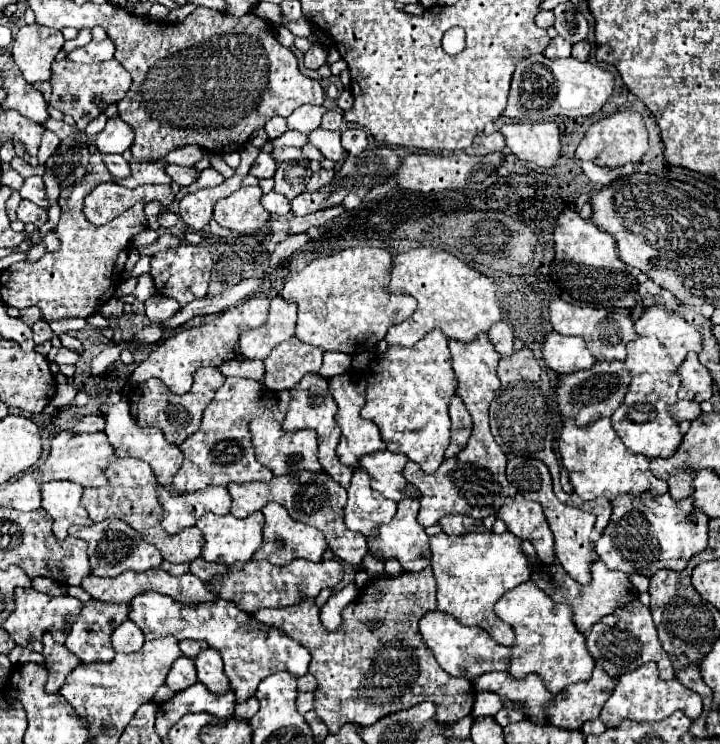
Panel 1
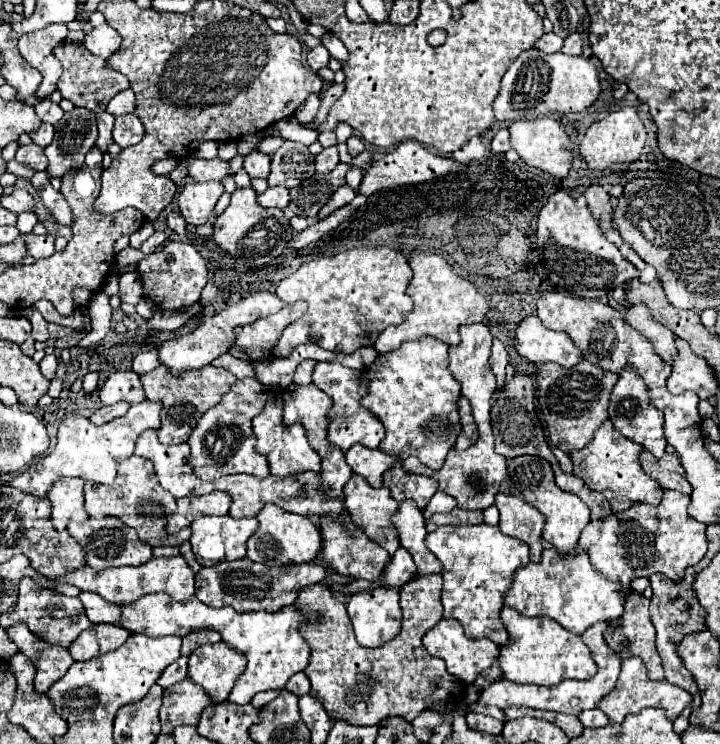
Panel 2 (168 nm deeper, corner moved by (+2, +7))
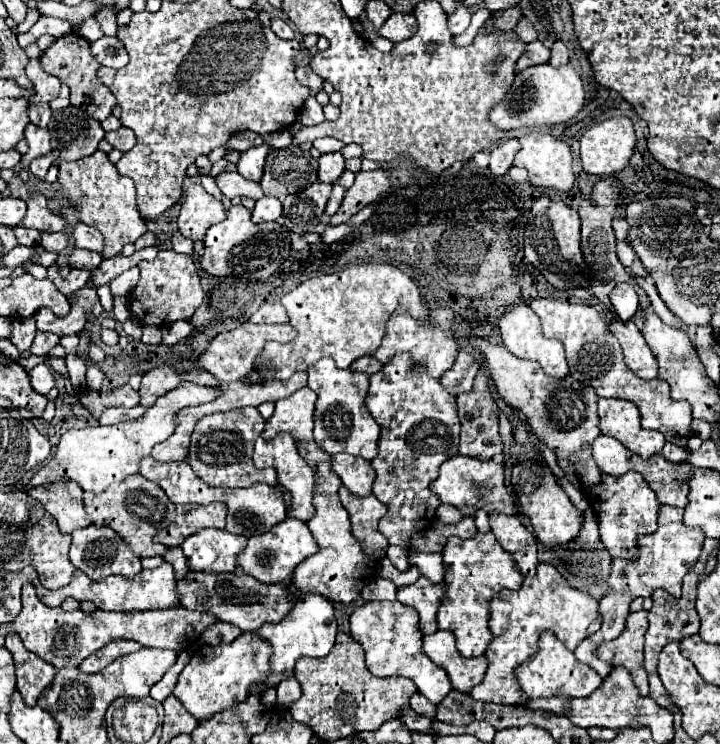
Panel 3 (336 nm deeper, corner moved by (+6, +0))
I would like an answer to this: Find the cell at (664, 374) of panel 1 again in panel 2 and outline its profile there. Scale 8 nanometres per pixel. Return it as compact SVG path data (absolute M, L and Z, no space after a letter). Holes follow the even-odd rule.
M631 368L623 370L619 382L615 384L613 392L611 392L611 404L609 404L609 420L613 422L615 432L619 432L621 436L641 444L643 448L647 448L655 458L661 458L665 454L665 446L667 440L663 436L663 414L651 406L649 402L649 394L647 394L647 386L643 382L643 378L635 372L631 372Z

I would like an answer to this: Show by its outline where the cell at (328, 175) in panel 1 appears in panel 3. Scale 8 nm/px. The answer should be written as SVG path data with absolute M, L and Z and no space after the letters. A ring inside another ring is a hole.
M327 153L319 157L319 181L335 183L345 171L345 159L341 153Z

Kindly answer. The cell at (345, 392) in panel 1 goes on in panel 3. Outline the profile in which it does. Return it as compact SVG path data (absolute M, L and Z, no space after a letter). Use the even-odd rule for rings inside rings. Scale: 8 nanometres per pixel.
M321 359L311 369L307 369L307 375L309 387L319 397L315 407L315 443L329 455L349 453L371 461L377 455L379 425L365 407L369 375L353 373L351 369L339 369L331 359Z

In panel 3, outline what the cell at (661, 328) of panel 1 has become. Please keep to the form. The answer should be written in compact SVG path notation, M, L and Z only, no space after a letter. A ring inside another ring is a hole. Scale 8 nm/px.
M615 321L609 325L609 331L619 339L625 361L629 363L629 369L633 369L637 377L641 379L657 377L659 361L651 347L647 347L643 333L635 327L633 321Z

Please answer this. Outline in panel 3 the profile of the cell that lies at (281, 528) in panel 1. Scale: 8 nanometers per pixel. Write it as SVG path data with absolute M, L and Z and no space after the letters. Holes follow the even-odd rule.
M287 517L285 521L277 523L275 527L271 527L271 531L263 533L263 535L255 535L249 539L245 551L237 557L237 563L241 565L241 569L249 575L253 575L259 581L271 581L271 583L287 583L293 577L295 567L305 561L307 557L315 555L317 551L317 543L313 539L313 535L309 533L307 525L299 519Z

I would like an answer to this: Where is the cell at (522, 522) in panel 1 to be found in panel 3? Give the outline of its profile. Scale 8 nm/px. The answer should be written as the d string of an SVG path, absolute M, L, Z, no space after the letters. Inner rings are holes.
M491 513L491 533L497 537L499 545L517 559L519 571L523 575L535 575L537 541L535 535L519 521L517 515Z

